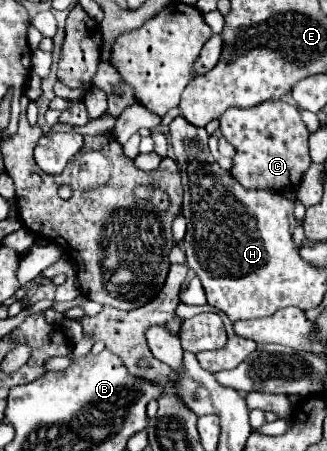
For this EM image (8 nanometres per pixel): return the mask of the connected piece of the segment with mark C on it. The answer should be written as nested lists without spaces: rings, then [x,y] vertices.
[[[265,101],[251,109],[229,109],[219,121],[223,137],[235,147],[231,175],[245,189],[265,189],[279,193],[299,187],[311,165],[311,157],[307,145],[309,129],[301,121],[297,107],[283,101]]]

